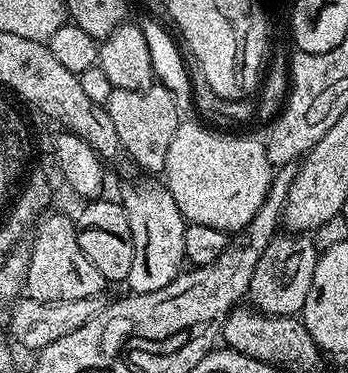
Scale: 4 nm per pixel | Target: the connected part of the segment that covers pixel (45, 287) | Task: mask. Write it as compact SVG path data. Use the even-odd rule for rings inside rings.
M49 213L36 224L32 232L29 250L29 269L25 278L24 294L35 301L50 303L51 301L79 301L95 299L107 287L105 278L83 257L83 249L79 249L77 225L72 214L53 215Z

